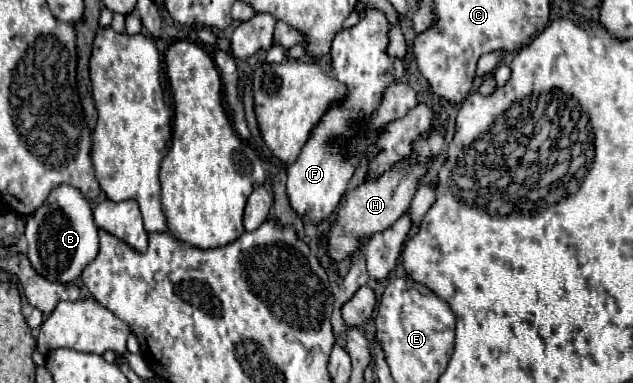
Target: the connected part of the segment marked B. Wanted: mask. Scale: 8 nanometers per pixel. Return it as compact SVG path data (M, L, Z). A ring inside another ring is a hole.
M67 184L57 186L45 204L27 216L25 238L29 242L29 262L37 274L51 282L69 284L81 276L83 268L97 258L99 238L93 212L83 194Z

